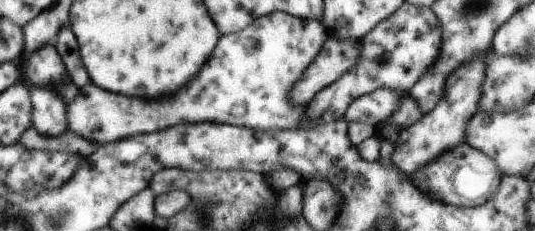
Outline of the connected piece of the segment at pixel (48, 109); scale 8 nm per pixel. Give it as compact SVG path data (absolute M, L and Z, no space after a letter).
M56 88L30 89L32 99L32 126L44 136L57 137L68 131L66 103Z

